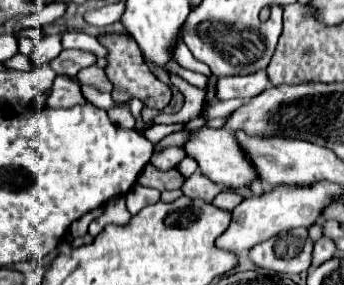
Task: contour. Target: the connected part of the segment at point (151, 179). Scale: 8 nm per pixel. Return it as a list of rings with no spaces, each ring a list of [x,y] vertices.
[[[145,165],[145,169],[139,175],[139,185],[143,187],[153,187],[157,191],[173,191],[173,189],[181,189],[183,185],[183,177],[177,169],[169,169],[169,171],[159,171],[153,165]]]

